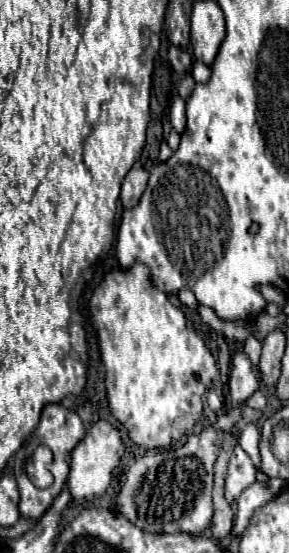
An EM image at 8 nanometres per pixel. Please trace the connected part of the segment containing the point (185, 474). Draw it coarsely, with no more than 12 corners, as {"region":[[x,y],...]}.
{"region":[[207,426],[125,472],[115,512],[199,536],[213,516]]}

